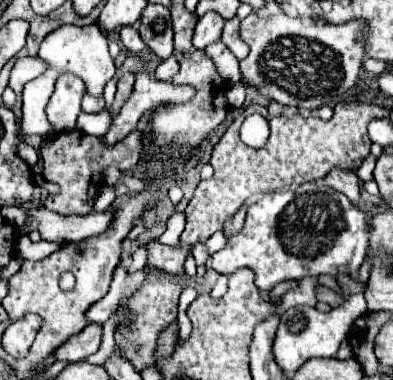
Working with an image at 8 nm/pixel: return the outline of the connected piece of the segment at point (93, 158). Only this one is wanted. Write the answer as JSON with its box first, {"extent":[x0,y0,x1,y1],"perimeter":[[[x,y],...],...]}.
{"extent":[42,130,142,214],"perimeter":[[[134,130],[130,132],[124,140],[116,142],[116,146],[104,146],[98,138],[88,136],[82,132],[64,132],[64,134],[56,134],[54,138],[50,138],[50,142],[46,146],[42,146],[42,158],[44,158],[44,180],[58,184],[60,192],[58,196],[49,196],[44,206],[49,210],[58,214],[88,214],[93,210],[94,198],[98,192],[92,192],[94,188],[102,186],[102,168],[106,166],[116,166],[118,170],[126,172],[132,170],[138,160],[140,160],[140,152],[142,152],[142,140],[140,140],[140,132]]]}

